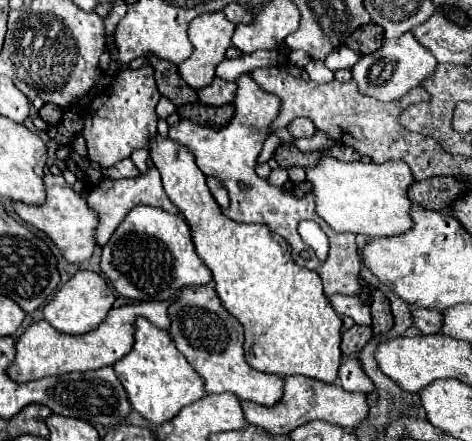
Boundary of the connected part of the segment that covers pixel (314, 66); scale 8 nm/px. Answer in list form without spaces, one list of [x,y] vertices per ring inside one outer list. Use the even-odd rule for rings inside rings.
[[[310,61],[304,69],[310,75],[310,79],[314,79],[318,83],[326,83],[326,81],[334,79],[334,71],[330,71],[322,61]]]

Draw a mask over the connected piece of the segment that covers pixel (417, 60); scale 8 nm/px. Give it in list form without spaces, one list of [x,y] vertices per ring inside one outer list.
[[[404,33],[402,37],[392,41],[386,39],[382,49],[360,57],[360,61],[352,67],[352,79],[356,81],[360,93],[390,103],[404,97],[410,89],[422,85],[422,81],[426,81],[436,71],[436,65],[436,57],[428,49],[424,49],[412,33]]]

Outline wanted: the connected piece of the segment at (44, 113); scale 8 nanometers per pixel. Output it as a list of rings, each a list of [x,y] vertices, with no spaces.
[[[46,103],[40,111],[38,111],[38,115],[42,117],[42,121],[46,121],[46,123],[50,123],[50,125],[56,125],[56,123],[60,123],[62,121],[62,107],[58,107],[58,105],[52,105],[52,103]]]

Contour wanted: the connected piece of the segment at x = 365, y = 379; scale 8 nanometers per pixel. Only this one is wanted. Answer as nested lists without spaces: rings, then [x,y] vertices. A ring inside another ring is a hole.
[[[350,357],[350,359],[346,359],[346,361],[340,365],[338,383],[340,383],[340,387],[346,389],[346,391],[372,393],[372,389],[374,389],[372,379],[364,373],[362,363],[360,363],[356,357]]]

